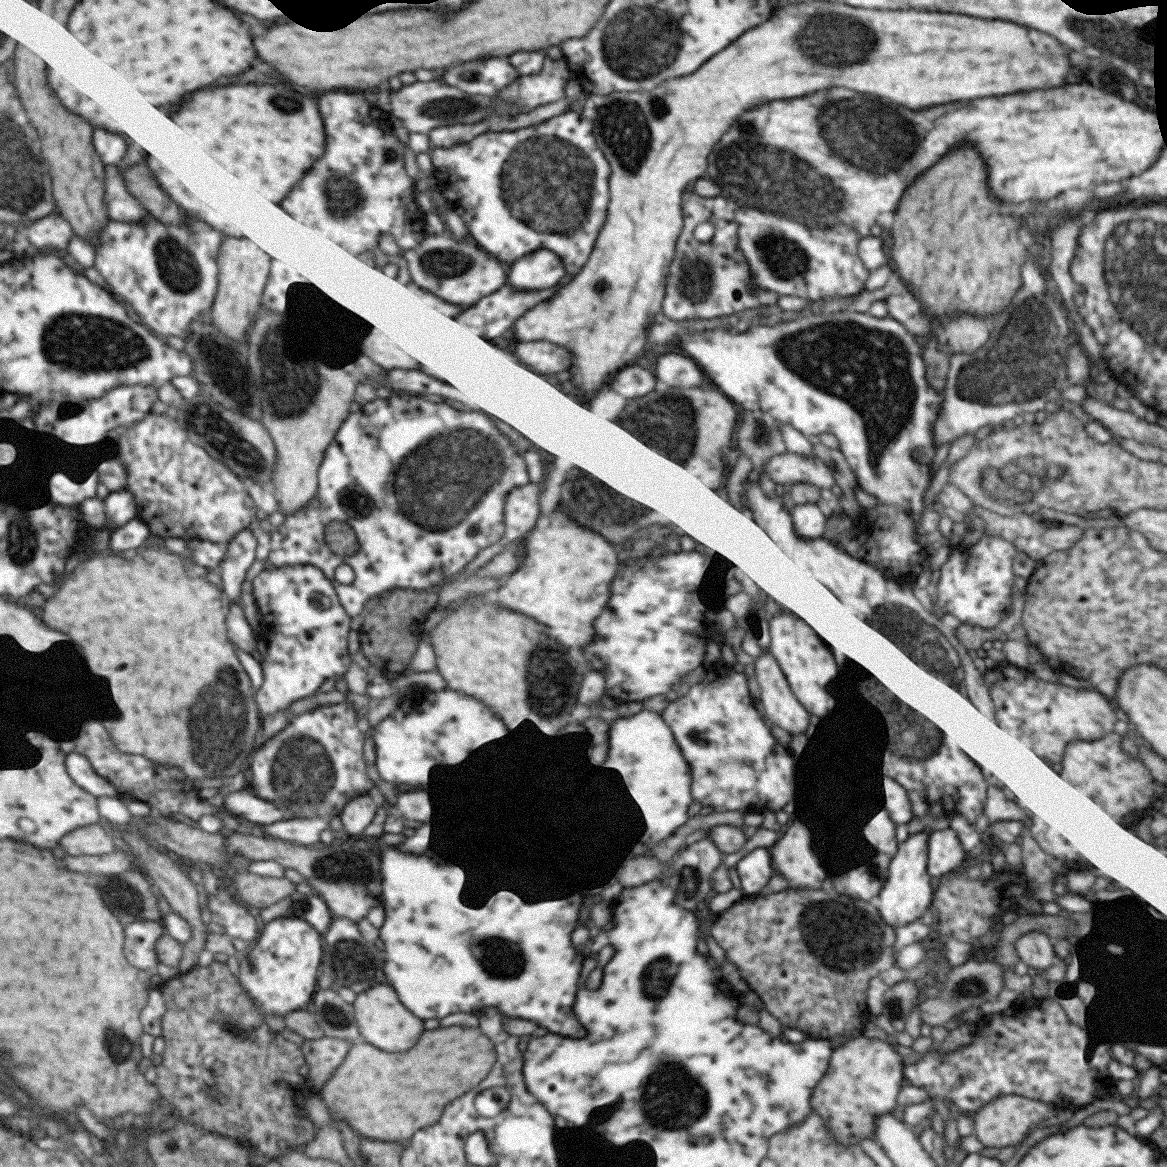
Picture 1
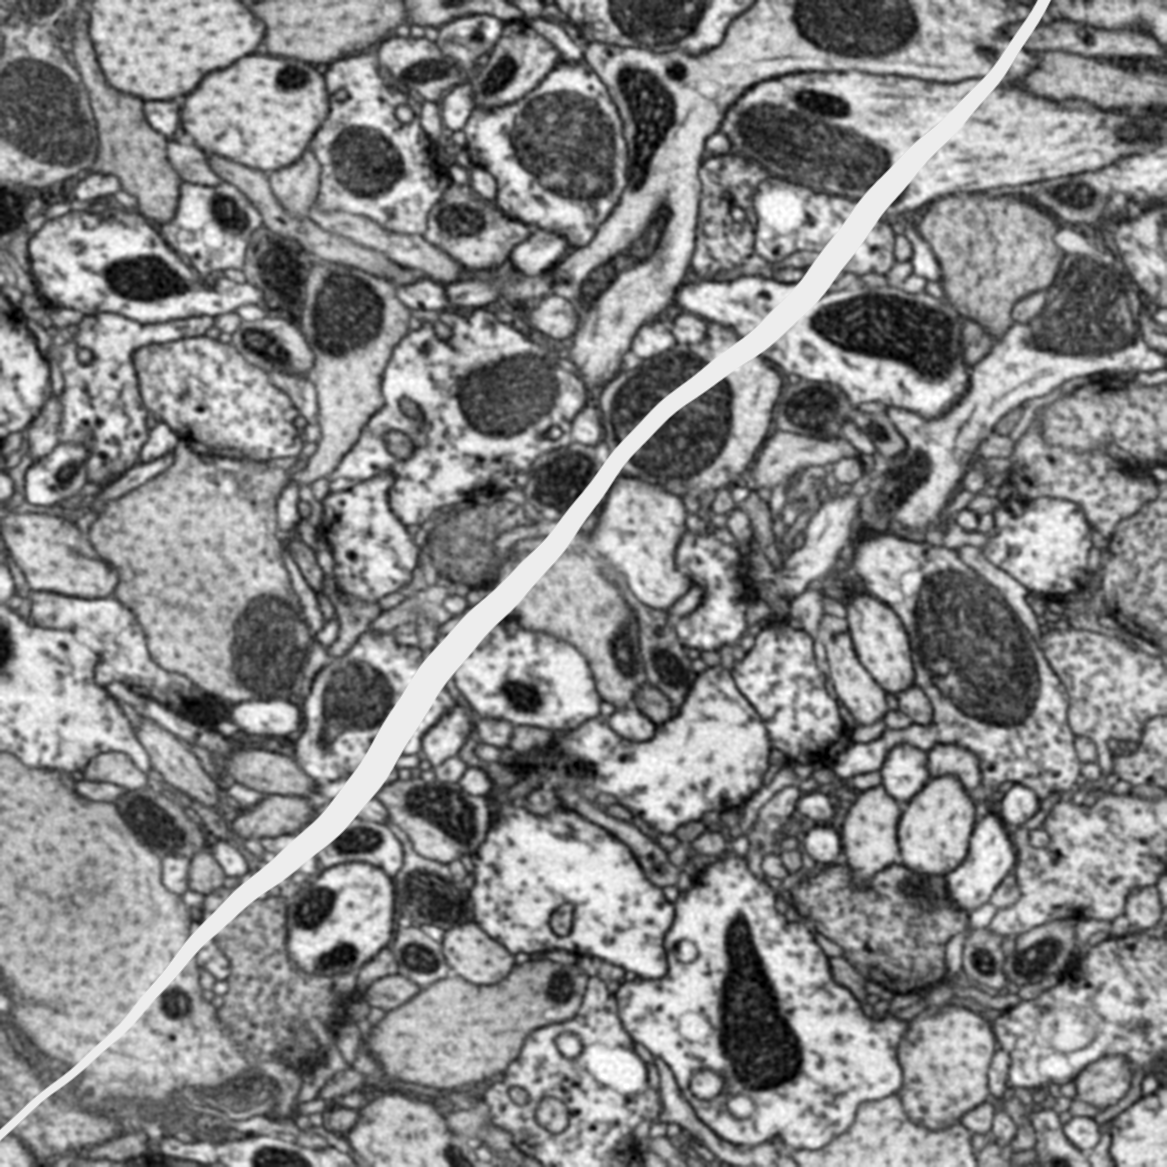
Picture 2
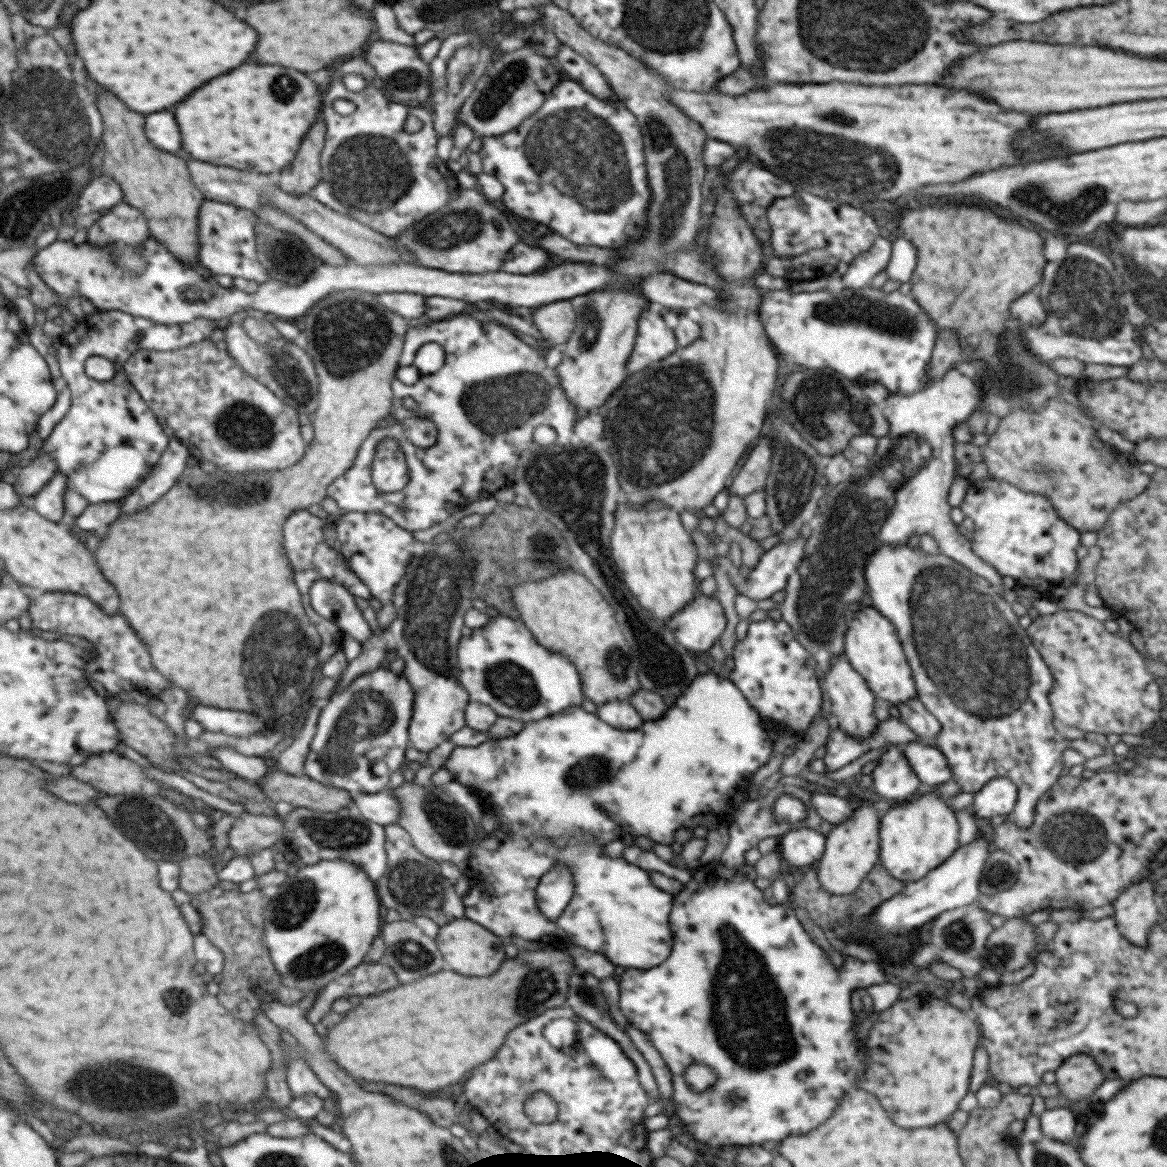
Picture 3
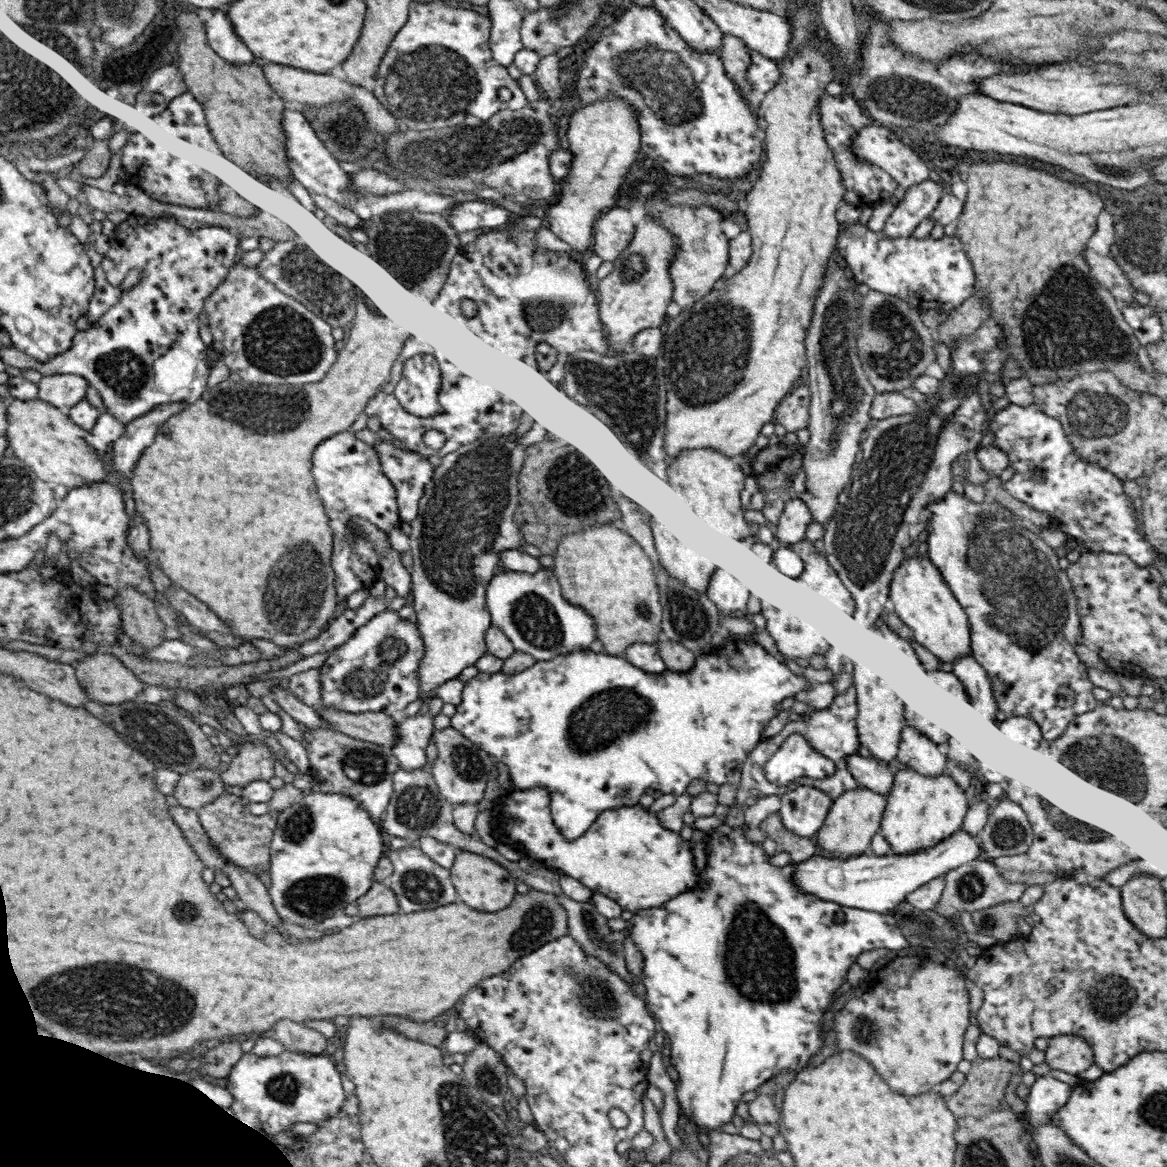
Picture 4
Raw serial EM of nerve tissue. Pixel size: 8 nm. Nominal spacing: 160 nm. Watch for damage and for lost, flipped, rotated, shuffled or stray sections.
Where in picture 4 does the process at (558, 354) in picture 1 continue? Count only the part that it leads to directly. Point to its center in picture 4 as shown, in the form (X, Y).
(614, 231)

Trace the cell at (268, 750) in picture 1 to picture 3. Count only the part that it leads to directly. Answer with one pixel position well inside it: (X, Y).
(368, 722)

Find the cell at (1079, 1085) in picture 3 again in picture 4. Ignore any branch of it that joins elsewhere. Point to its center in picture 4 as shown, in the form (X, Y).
(1068, 1053)

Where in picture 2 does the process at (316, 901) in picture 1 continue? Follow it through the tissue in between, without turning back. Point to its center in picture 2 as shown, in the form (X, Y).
(356, 840)

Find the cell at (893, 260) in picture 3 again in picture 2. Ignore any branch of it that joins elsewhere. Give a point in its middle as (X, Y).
(924, 263)

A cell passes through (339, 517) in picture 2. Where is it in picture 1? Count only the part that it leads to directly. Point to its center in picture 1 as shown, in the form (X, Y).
(309, 638)

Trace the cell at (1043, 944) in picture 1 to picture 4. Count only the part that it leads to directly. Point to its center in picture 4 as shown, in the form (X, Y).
(1142, 898)

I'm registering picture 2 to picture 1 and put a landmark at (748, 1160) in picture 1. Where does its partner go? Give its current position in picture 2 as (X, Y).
(834, 1127)

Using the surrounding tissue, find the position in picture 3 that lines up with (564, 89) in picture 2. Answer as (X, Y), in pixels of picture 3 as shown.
(575, 99)

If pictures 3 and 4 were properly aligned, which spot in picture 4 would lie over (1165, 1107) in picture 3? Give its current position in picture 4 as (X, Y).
(1161, 1080)

